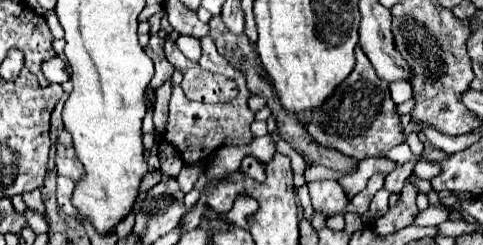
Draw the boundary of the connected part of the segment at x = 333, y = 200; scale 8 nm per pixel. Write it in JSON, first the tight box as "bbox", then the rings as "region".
{"bbox":[308,180,348,216],"region":[[[316,180],[308,184],[312,206],[328,216],[342,214],[342,210],[348,204],[348,198],[342,190],[342,186],[336,180]]]}

